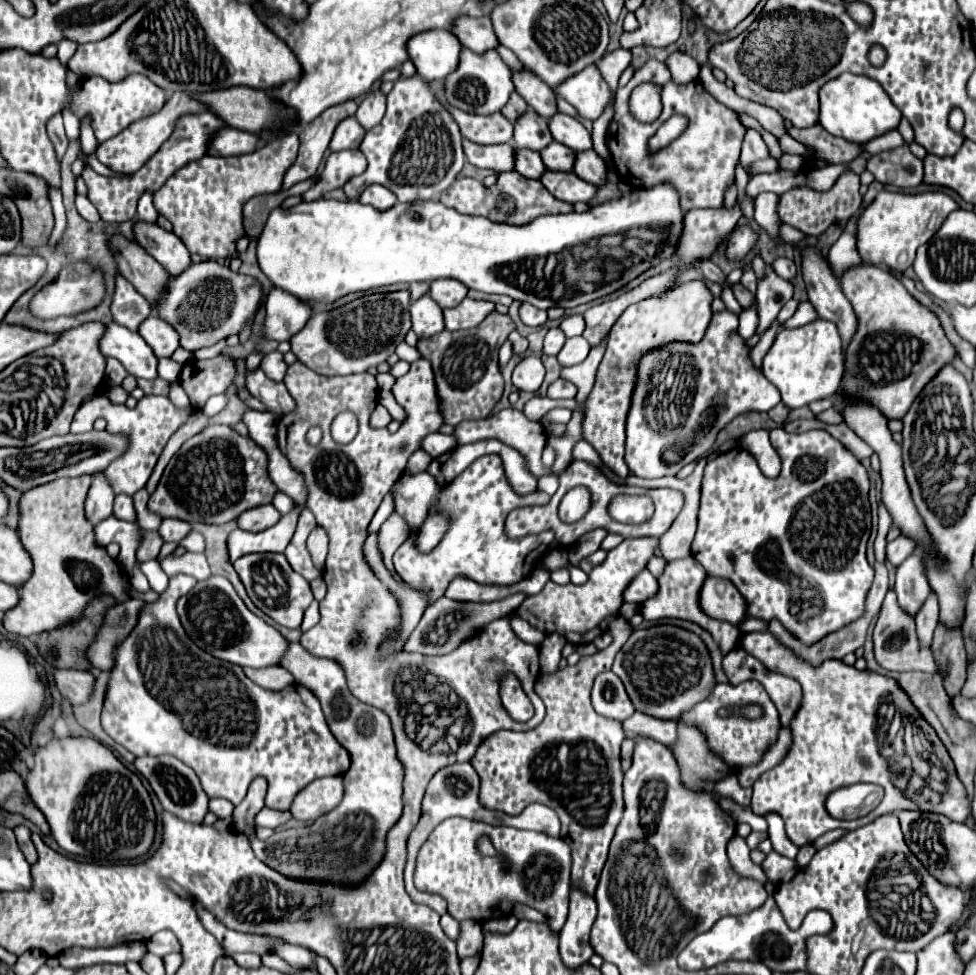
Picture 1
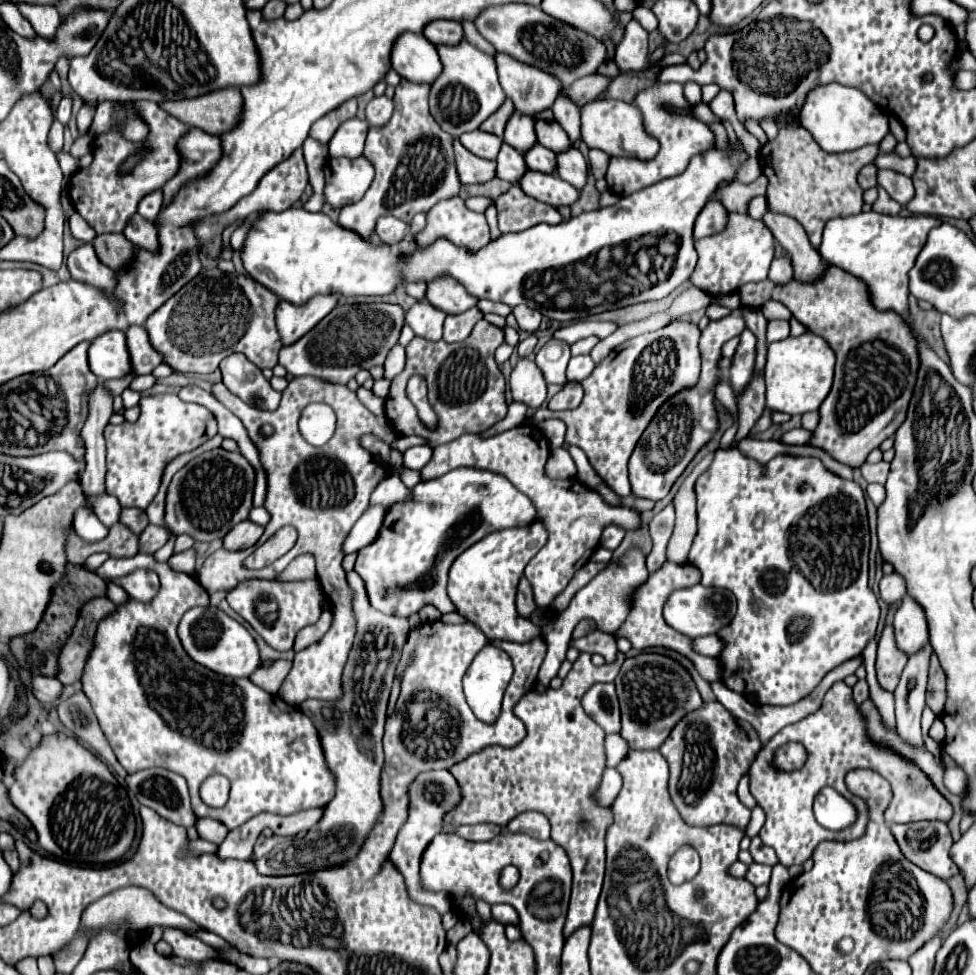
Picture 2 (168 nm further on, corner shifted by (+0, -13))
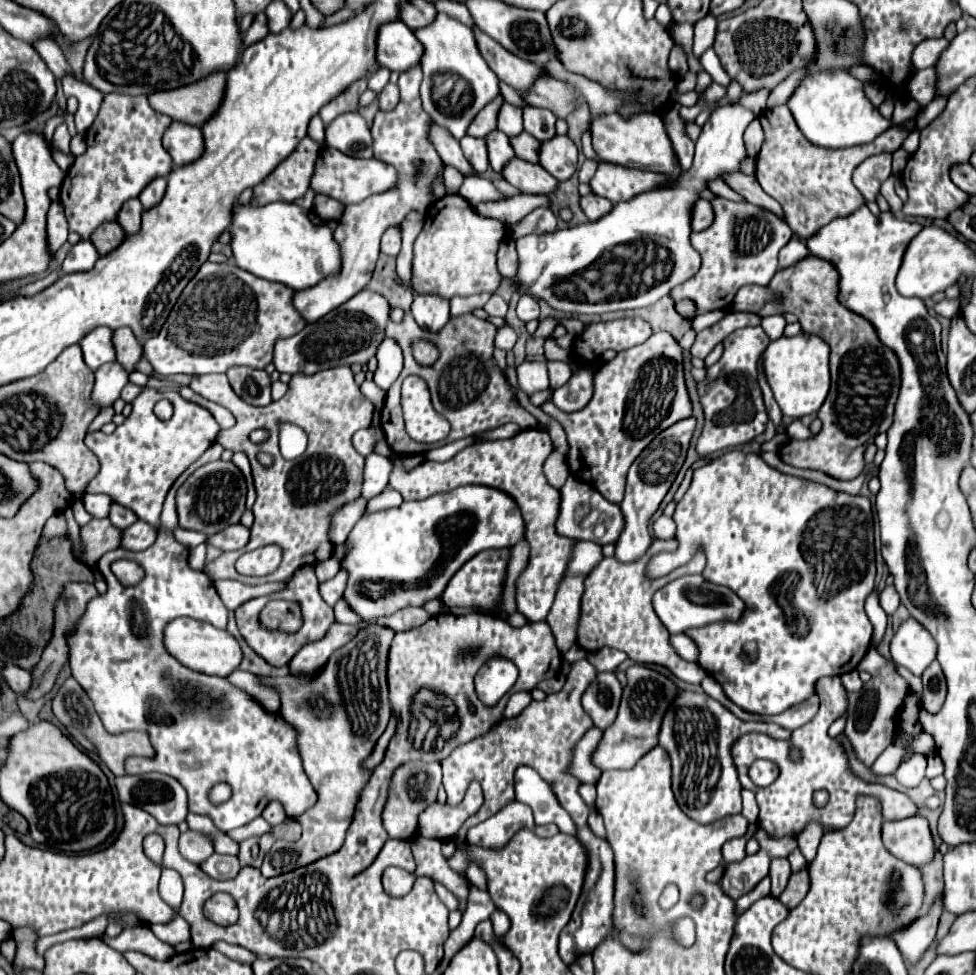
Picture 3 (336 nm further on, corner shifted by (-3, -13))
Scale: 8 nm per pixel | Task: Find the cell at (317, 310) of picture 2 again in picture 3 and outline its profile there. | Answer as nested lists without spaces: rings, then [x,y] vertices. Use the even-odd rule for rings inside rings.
[[[411,67],[409,71],[403,71],[399,75],[399,89],[401,89],[401,101],[393,111],[377,111],[371,133],[373,133],[373,151],[375,157],[383,163],[389,163],[397,167],[399,183],[393,191],[371,195],[369,199],[361,201],[359,205],[347,205],[343,217],[339,219],[337,229],[333,231],[333,239],[337,241],[341,249],[341,271],[335,275],[329,275],[321,279],[321,283],[297,291],[293,297],[295,309],[309,321],[317,321],[329,311],[337,309],[345,301],[349,301],[353,295],[357,295],[365,285],[371,281],[371,273],[375,269],[377,257],[379,257],[379,241],[381,235],[393,227],[399,225],[409,211],[427,211],[435,197],[431,195],[431,181],[435,179],[437,171],[443,169],[443,161],[433,149],[433,145],[427,139],[431,119],[425,115],[421,107],[419,97],[419,85],[421,85],[421,67]]]

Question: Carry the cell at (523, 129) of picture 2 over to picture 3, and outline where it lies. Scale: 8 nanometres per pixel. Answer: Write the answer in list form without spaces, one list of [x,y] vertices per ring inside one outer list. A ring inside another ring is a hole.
[[[503,101],[497,113],[497,129],[503,131],[505,135],[517,135],[517,131],[523,129],[521,127],[521,107]]]

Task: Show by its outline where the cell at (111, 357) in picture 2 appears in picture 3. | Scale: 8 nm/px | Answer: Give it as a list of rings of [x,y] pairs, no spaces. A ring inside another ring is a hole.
[[[95,327],[81,339],[81,351],[83,361],[89,365],[89,369],[97,369],[107,361],[115,361],[113,357],[113,345],[109,343],[109,335],[113,331],[109,327]]]

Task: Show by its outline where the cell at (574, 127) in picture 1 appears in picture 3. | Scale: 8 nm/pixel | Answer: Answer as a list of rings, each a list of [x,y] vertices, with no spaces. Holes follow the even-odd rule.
[[[523,107],[523,127],[535,139],[551,139],[555,135],[555,115],[549,109],[541,107]]]

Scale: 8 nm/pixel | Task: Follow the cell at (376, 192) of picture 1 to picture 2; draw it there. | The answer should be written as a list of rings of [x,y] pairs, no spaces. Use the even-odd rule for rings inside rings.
[[[384,215],[376,221],[376,233],[382,243],[400,243],[408,233],[408,225],[392,215]]]

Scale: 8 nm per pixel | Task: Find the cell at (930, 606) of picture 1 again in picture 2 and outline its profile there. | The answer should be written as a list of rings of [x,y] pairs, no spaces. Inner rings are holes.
[[[926,643],[922,649],[910,655],[900,683],[894,691],[894,707],[896,707],[896,725],[900,735],[916,747],[924,747],[924,739],[920,735],[920,717],[926,707],[926,679],[930,667],[932,647]]]

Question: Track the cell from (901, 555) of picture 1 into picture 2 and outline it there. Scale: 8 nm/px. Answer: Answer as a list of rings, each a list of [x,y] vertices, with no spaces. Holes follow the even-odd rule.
[[[892,571],[890,575],[884,575],[880,581],[880,595],[886,603],[900,601],[906,595],[906,581],[900,573]]]

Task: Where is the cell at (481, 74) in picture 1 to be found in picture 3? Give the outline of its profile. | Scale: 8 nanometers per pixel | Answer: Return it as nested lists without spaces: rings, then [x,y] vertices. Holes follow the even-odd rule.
[[[437,13],[433,23],[415,29],[413,33],[423,45],[423,109],[429,113],[433,123],[449,129],[455,139],[461,139],[465,137],[465,131],[473,121],[473,115],[477,115],[477,111],[481,111],[481,107],[485,107],[489,99],[495,99],[499,95],[499,79],[497,75],[493,75],[493,71],[489,71],[485,59],[481,59],[473,31],[465,27],[461,21],[445,13]]]

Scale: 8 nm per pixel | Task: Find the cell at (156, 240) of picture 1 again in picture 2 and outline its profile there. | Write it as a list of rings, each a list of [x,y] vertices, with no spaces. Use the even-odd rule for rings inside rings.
[[[138,213],[134,215],[134,219],[130,219],[130,223],[126,225],[124,237],[134,243],[138,249],[146,249],[150,253],[158,253],[160,251],[160,243],[158,243],[158,229],[154,223],[146,221],[144,217],[140,217]]]

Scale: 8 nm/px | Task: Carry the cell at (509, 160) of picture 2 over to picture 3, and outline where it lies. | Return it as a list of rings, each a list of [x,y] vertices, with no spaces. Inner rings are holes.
[[[491,131],[489,135],[485,135],[485,141],[487,141],[487,153],[489,153],[489,165],[501,173],[501,167],[513,159],[513,147],[509,147],[509,137],[501,131]]]

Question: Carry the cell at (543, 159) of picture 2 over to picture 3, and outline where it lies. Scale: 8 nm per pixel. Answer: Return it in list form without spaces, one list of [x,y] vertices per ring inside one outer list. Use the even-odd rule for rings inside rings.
[[[521,131],[515,137],[509,137],[513,151],[517,153],[519,159],[525,161],[537,161],[537,139],[533,139],[533,135],[529,135],[527,131]]]

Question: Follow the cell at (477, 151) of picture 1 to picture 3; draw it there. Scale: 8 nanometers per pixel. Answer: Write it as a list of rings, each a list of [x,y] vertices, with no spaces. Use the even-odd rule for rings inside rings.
[[[431,123],[431,127],[429,127],[429,141],[433,143],[437,153],[441,155],[443,163],[453,165],[463,175],[473,175],[475,173],[473,167],[469,167],[461,147],[459,147],[459,141],[453,139],[453,135],[449,135],[449,131],[445,131],[445,127],[439,127],[437,123]]]

